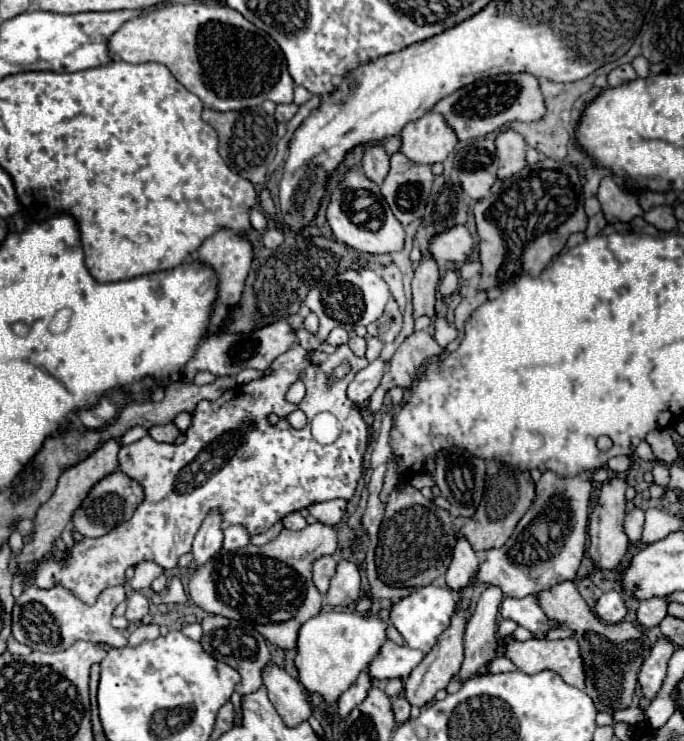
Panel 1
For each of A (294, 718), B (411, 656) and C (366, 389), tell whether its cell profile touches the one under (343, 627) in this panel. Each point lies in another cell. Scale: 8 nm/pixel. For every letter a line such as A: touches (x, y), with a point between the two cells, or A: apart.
A: touches (301, 685)
B: touches (376, 654)
C: apart

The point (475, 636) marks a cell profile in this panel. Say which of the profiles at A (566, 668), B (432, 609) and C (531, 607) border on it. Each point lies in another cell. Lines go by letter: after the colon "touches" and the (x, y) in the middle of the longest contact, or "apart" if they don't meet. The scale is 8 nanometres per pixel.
A: touches (496, 642)
B: apart
C: touches (500, 605)

